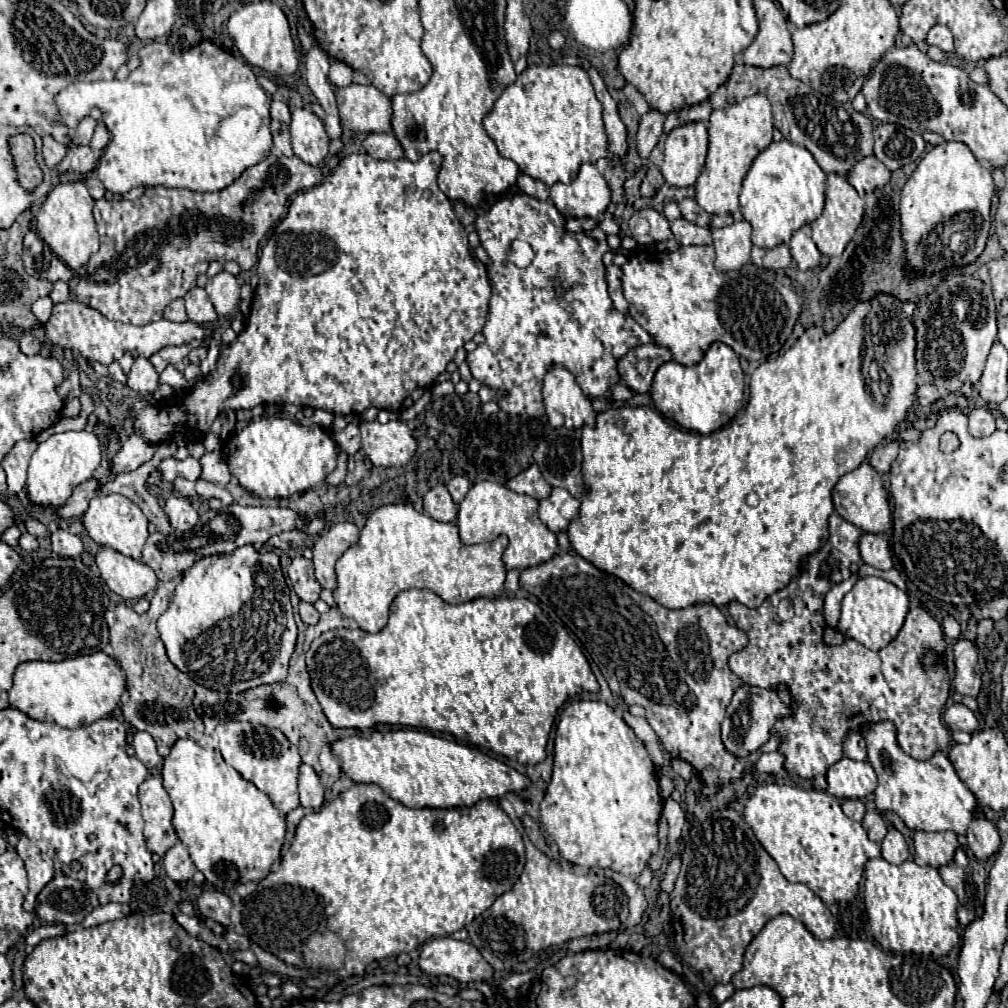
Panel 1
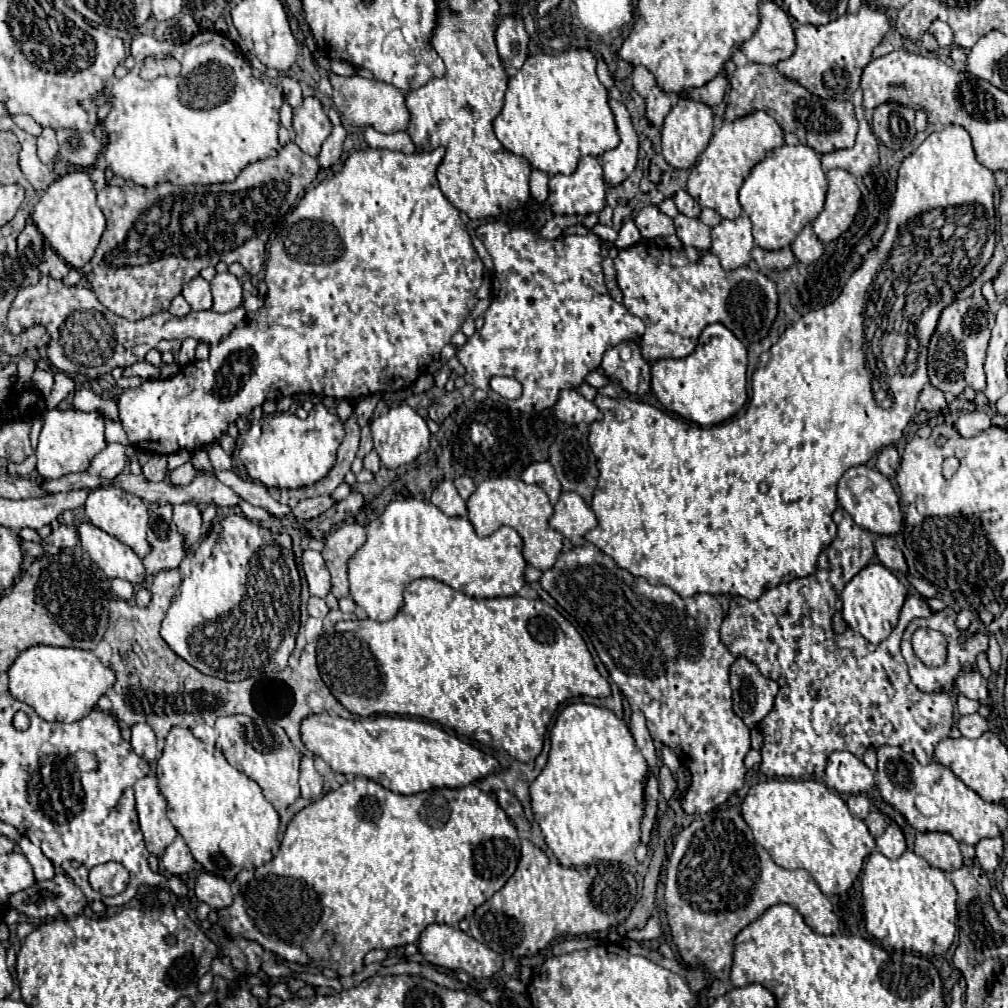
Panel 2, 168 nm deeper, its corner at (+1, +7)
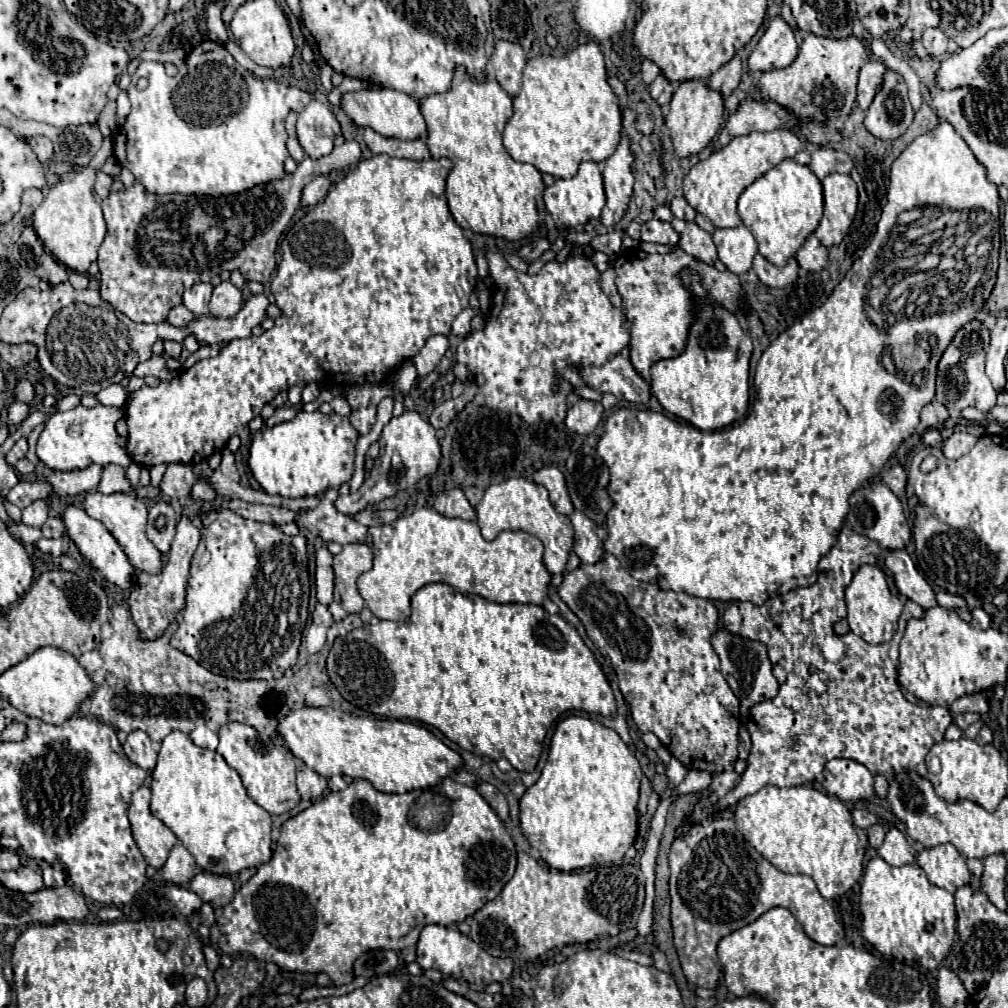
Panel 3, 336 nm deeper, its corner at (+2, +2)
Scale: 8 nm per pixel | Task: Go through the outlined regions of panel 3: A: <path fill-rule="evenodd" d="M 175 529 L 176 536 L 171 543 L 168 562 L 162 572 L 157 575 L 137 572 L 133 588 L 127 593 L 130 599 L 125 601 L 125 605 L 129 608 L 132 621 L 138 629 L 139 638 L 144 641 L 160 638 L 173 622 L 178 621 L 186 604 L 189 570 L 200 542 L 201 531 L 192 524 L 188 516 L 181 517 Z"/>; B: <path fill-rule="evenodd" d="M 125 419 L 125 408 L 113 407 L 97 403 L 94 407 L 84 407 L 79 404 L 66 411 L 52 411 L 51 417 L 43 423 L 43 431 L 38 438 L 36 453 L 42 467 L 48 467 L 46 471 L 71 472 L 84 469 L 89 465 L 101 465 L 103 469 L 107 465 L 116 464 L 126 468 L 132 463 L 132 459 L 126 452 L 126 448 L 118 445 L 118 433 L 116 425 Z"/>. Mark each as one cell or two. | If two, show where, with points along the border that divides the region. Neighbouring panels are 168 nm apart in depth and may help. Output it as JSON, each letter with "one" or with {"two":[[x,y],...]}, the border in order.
{"A":"one","B":"one"}

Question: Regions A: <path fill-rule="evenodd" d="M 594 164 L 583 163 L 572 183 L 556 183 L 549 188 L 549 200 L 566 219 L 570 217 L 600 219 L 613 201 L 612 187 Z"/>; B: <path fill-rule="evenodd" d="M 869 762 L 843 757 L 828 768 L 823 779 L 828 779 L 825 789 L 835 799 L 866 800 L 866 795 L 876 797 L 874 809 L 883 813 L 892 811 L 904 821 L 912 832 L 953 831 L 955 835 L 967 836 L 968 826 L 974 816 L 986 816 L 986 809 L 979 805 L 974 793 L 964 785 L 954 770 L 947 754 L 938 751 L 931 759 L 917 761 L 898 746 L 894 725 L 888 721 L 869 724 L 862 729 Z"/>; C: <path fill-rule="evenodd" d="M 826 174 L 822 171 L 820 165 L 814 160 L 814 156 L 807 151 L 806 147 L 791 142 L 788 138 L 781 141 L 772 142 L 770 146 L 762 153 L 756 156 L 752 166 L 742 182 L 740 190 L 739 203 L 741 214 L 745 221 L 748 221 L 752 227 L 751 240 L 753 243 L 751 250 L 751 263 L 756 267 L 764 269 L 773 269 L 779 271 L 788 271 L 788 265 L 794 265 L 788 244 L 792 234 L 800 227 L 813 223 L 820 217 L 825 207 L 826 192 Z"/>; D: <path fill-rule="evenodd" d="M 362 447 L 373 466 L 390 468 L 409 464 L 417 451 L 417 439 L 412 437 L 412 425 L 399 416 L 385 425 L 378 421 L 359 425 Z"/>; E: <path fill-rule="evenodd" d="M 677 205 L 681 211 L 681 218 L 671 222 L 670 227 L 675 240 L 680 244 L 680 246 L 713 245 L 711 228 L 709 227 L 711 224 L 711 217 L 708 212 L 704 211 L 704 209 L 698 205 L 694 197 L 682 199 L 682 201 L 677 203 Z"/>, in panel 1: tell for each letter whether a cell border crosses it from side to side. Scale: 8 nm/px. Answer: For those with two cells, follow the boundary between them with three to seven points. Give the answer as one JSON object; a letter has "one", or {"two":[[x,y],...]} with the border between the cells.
{"A":"one","B":{"two":[[869,762],[876,775],[876,785],[872,791],[872,796]]},"C":{"two":[[786,244],[778,244],[771,248],[753,246]]},"D":"one","E":{"two":[[681,218],[695,222],[700,226],[708,227]]}}

